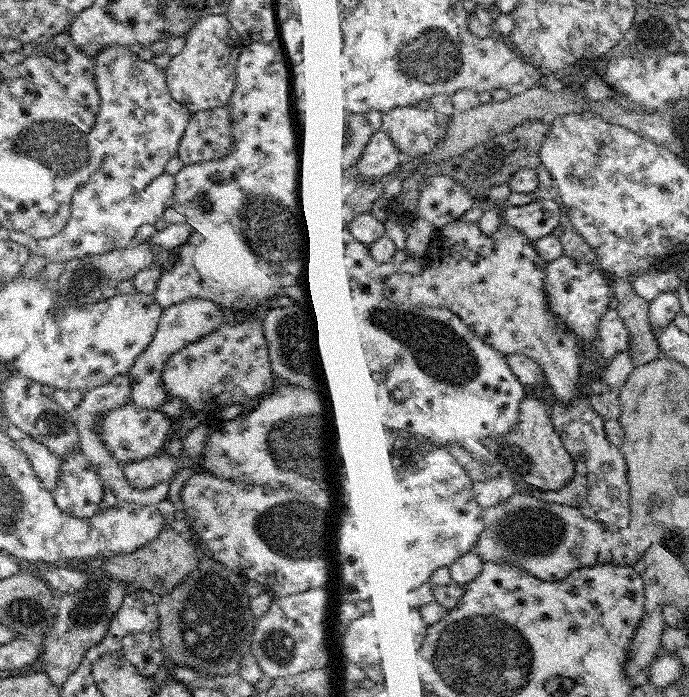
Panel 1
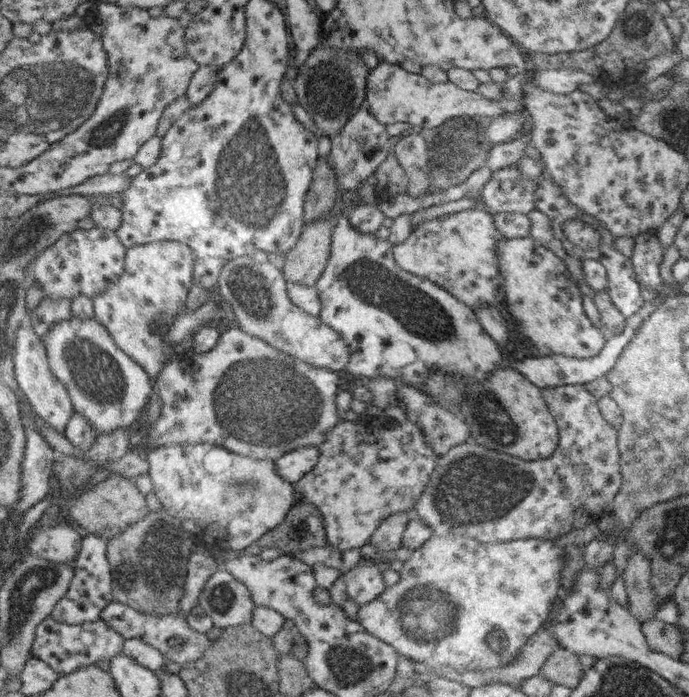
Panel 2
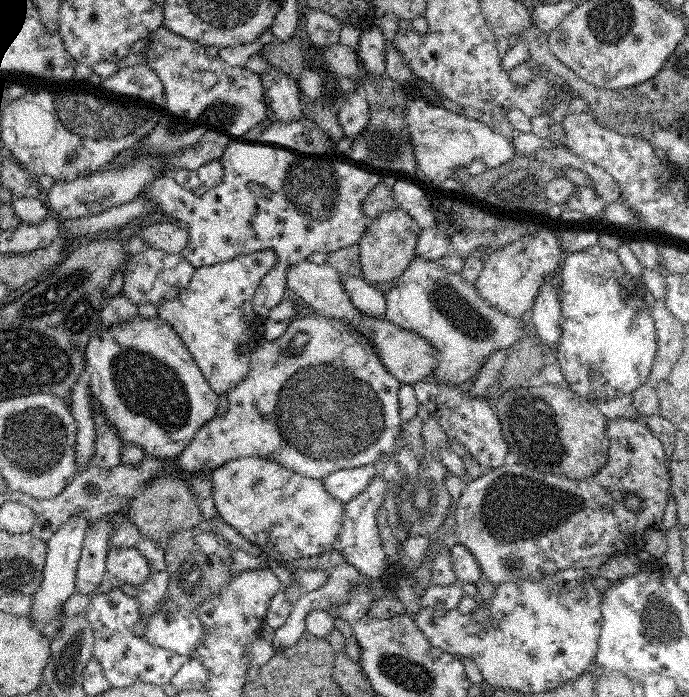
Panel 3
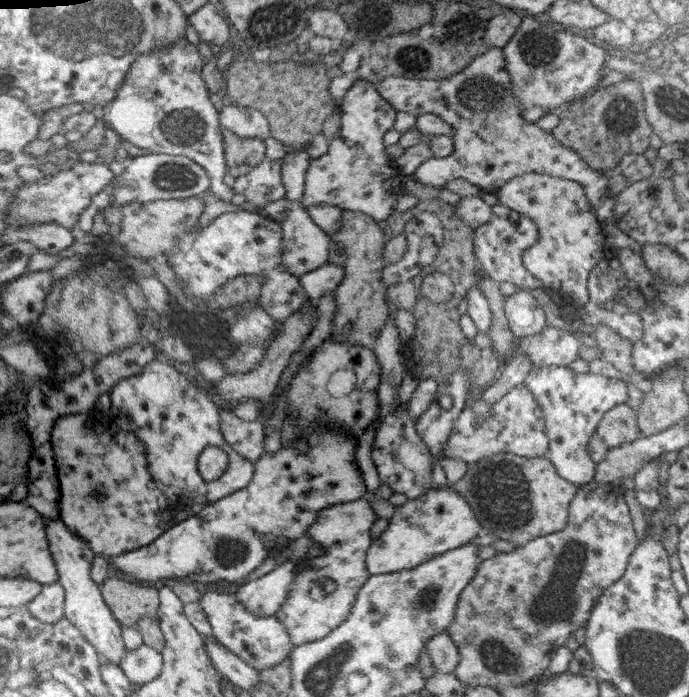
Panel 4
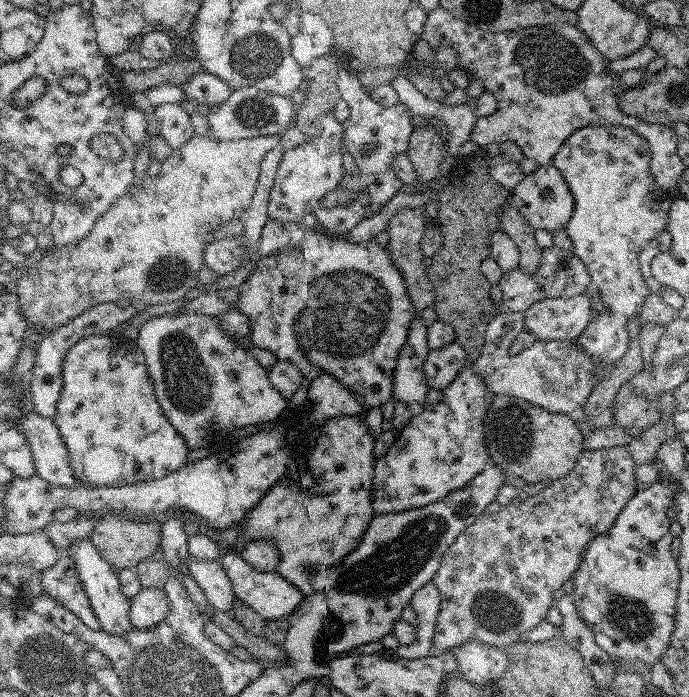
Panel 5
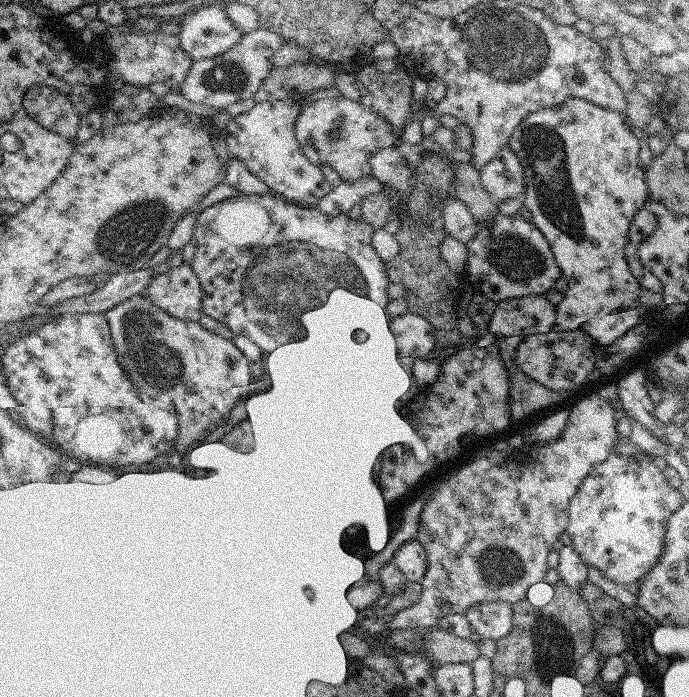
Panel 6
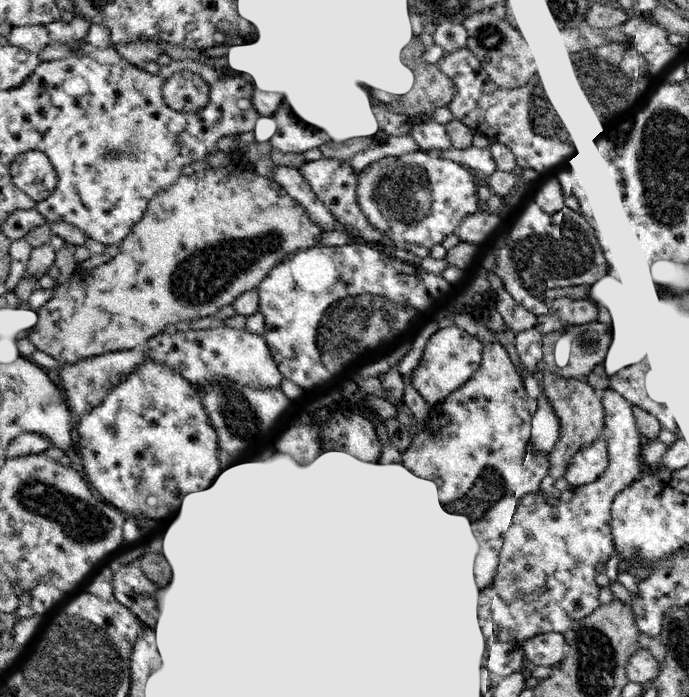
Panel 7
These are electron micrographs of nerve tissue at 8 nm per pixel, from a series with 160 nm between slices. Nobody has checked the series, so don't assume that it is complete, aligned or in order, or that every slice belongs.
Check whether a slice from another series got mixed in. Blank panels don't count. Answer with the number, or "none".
none

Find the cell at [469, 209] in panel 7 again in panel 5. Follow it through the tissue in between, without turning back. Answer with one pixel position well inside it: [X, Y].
[375, 135]

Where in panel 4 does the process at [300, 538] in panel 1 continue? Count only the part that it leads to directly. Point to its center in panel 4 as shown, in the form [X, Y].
[260, 643]

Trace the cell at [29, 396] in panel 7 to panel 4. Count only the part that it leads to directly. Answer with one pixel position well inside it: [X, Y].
[85, 606]

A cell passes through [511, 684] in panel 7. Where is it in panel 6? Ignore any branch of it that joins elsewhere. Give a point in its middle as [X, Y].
[454, 681]

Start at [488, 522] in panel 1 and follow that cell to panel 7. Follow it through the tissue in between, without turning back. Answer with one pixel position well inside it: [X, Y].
[543, 583]

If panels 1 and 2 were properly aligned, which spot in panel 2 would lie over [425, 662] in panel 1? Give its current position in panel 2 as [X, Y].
[376, 619]

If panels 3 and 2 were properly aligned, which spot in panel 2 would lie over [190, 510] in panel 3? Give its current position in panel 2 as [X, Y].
[132, 504]

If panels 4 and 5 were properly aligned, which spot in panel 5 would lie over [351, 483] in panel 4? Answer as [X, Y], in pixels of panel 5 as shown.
[366, 402]

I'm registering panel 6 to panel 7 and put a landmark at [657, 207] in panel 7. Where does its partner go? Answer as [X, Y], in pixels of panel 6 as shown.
[589, 226]

